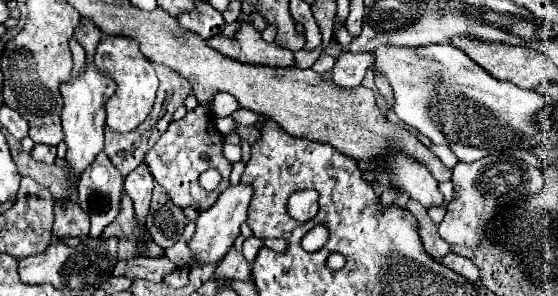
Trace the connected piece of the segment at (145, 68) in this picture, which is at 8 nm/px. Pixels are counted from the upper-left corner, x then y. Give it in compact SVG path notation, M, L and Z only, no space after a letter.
M108 36L104 38L94 56L94 64L100 72L108 74L116 82L116 92L106 104L106 126L116 132L132 132L138 124L146 120L146 116L152 110L156 90L158 90L158 78L154 74L154 66L144 58L140 52L140 46L136 40L126 36Z

